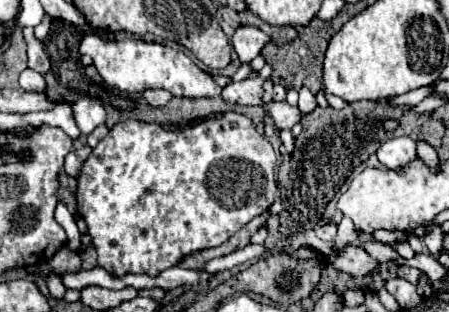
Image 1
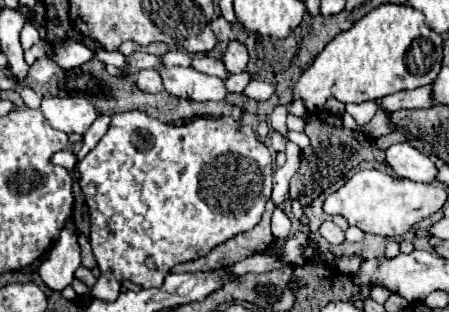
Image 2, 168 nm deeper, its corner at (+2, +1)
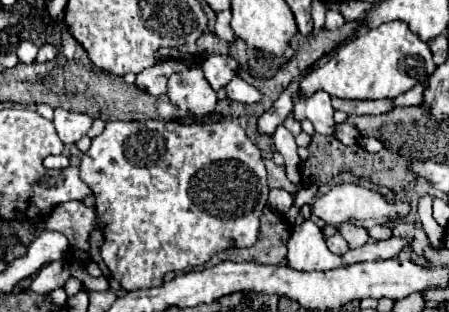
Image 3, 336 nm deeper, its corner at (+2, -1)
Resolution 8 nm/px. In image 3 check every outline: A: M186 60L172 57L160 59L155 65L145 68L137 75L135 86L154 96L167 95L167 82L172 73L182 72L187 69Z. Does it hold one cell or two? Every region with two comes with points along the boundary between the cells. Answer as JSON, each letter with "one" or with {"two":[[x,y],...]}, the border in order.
{"A":"one"}

